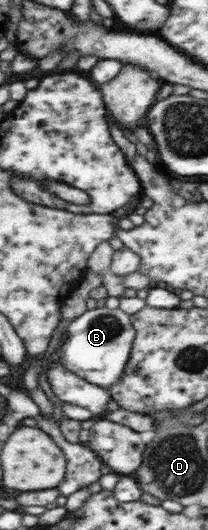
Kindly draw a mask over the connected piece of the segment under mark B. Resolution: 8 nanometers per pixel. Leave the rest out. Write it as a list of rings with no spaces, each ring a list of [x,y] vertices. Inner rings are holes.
[[[101,303],[66,324],[67,333],[60,348],[59,361],[92,385],[108,390],[120,379],[135,337],[129,315],[120,309],[106,309]]]

